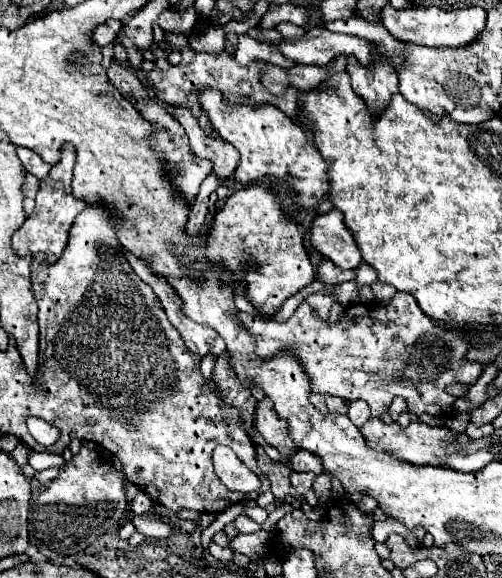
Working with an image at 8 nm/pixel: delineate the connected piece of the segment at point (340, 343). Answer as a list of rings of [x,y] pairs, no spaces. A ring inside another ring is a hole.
[[[396,293],[384,305],[382,303],[348,305],[342,321],[338,321],[338,323],[328,323],[328,321],[318,319],[306,301],[296,309],[296,313],[286,323],[276,323],[270,319],[262,319],[258,315],[242,313],[242,311],[236,311],[236,317],[250,331],[250,335],[254,335],[254,339],[256,339],[254,351],[256,351],[258,359],[272,359],[280,353],[290,351],[296,355],[296,359],[304,367],[304,373],[308,375],[314,393],[336,395],[336,397],[342,397],[346,401],[362,399],[370,405],[374,417],[380,417],[382,413],[386,413],[394,397],[402,397],[408,403],[408,411],[412,415],[450,413],[454,399],[452,399],[452,395],[448,395],[444,391],[444,387],[450,383],[474,385],[482,373],[480,363],[470,363],[468,359],[464,361],[466,349],[470,343],[468,337],[472,333],[460,331],[456,335],[456,331],[452,333],[452,329],[444,329],[444,327],[432,323],[432,319],[428,319],[420,311],[420,307],[416,305],[416,299],[410,293]],[[454,343],[458,343],[458,369],[454,369]]]

